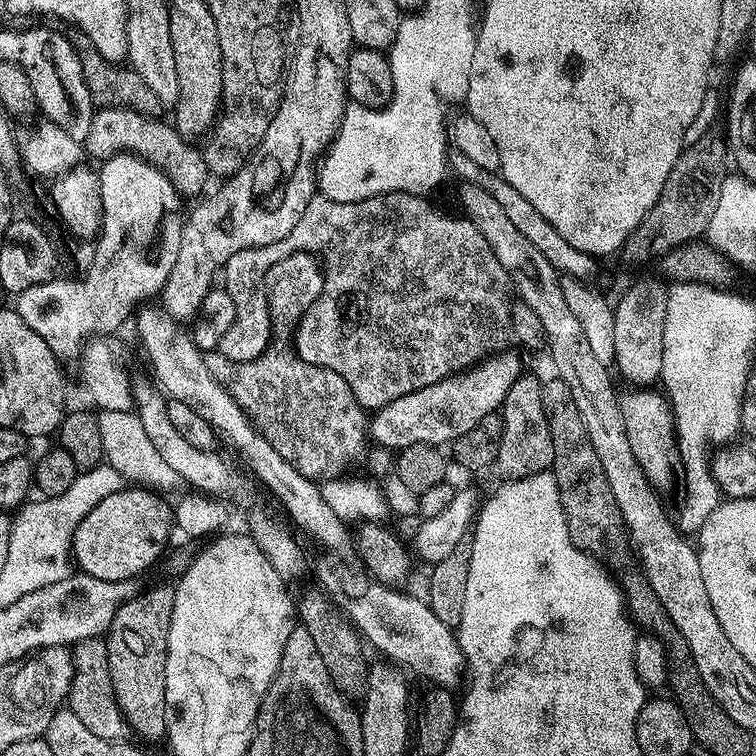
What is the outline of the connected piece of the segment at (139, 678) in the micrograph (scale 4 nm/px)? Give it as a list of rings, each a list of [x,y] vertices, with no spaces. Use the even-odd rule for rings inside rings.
[[[160,588],[137,594],[118,610],[106,633],[108,669],[125,725],[140,736],[156,740],[166,733],[166,658],[174,602]]]

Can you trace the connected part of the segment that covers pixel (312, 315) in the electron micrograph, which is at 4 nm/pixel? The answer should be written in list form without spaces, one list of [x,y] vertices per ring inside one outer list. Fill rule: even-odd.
[[[389,192],[383,198],[364,200],[361,204],[338,204],[333,200],[313,198],[310,206],[306,206],[306,214],[302,214],[302,218],[298,218],[298,226],[294,226],[294,230],[290,230],[290,234],[286,234],[286,238],[282,238],[270,246],[238,250],[238,254],[234,254],[234,258],[230,258],[230,262],[226,262],[222,269],[222,277],[224,276],[222,288],[223,291],[230,294],[231,300],[234,301],[235,318],[234,326],[230,326],[226,338],[222,338],[218,349],[220,355],[234,362],[250,362],[269,351],[268,339],[274,335],[274,329],[272,314],[268,310],[268,294],[264,291],[264,279],[270,266],[274,266],[274,262],[282,262],[282,258],[295,252],[315,254],[326,269],[324,292],[316,299],[314,306],[310,306],[310,310],[300,319],[298,325],[298,333],[300,332],[298,356],[305,364],[313,364],[316,368],[329,368],[334,370],[334,374],[346,378],[354,398],[365,410],[380,409],[399,396],[418,391],[422,387],[430,387],[439,380],[452,377],[456,373],[461,373],[473,365],[479,364],[489,353],[497,354],[505,351],[510,344],[514,303],[514,292],[510,287],[510,277],[507,270],[502,266],[502,262],[498,262],[498,258],[494,258],[494,250],[490,250],[486,238],[482,238],[482,234],[478,234],[478,230],[469,220],[466,218],[455,220],[454,217],[439,212],[434,205],[427,204],[428,202],[425,197],[411,196],[408,192]]]

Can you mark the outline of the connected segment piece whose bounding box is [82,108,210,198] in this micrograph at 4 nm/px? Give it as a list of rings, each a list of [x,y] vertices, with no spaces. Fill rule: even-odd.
[[[96,108],[90,122],[90,134],[83,140],[82,147],[89,157],[93,156],[96,159],[96,162],[103,162],[110,159],[111,156],[123,156],[125,154],[139,156],[140,159],[157,168],[159,172],[164,172],[168,181],[176,187],[181,197],[188,198],[188,196],[196,195],[196,197],[199,197],[201,195],[199,192],[203,190],[204,183],[210,180],[210,173],[204,161],[203,151],[197,145],[195,148],[192,145],[195,143],[189,142],[181,136],[175,127],[169,121],[167,124],[166,121],[167,119],[164,118],[155,120],[146,114],[138,114],[134,110],[126,110],[125,108]]]

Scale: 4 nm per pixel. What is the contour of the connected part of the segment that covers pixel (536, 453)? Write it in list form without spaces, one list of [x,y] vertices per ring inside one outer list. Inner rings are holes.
[[[521,374],[512,386],[502,407],[502,446],[498,446],[495,467],[504,478],[521,480],[539,472],[547,472],[554,462],[554,442],[550,438],[550,426],[546,422],[546,410],[542,410],[541,377]]]

